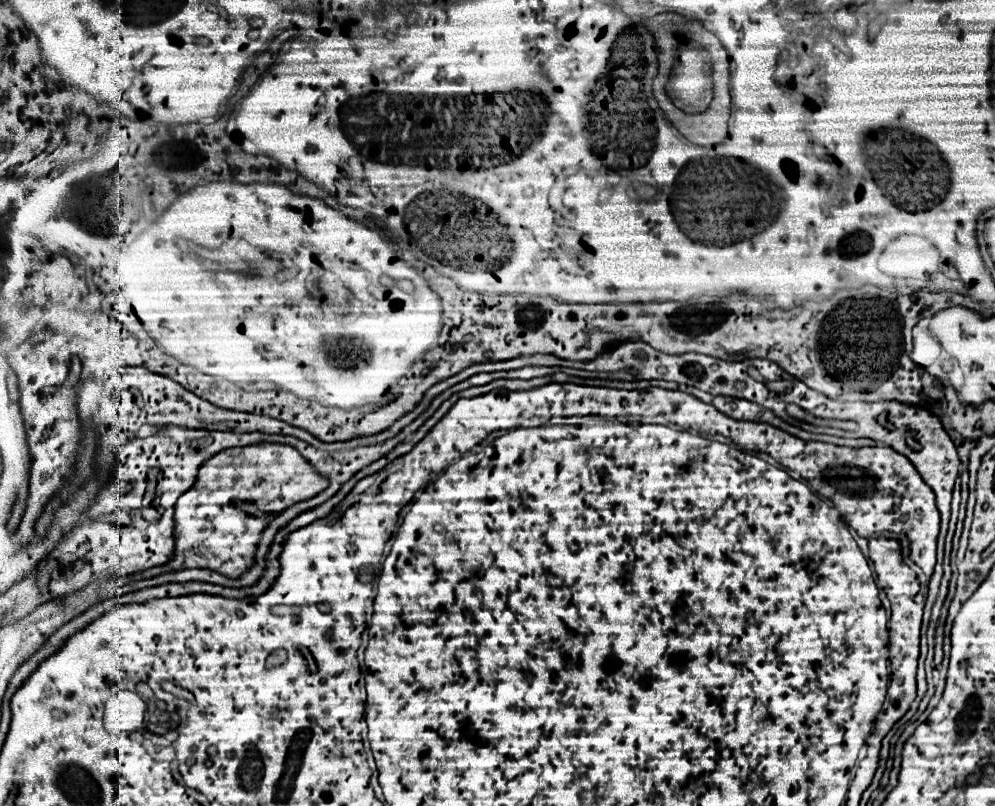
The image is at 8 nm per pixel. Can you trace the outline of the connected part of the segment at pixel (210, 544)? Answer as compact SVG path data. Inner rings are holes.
M253 444L245 448L229 448L215 454L199 468L197 482L191 490L187 490L175 506L175 538L177 550L175 556L159 568L151 568L143 578L153 578L163 572L175 572L185 568L207 568L219 572L227 578L239 578L255 564L255 552L261 540L261 532L269 526L269 522L289 508L295 502L309 500L327 488L329 480L315 472L315 468L291 446L283 444ZM257 504L257 510L245 510L243 506Z

